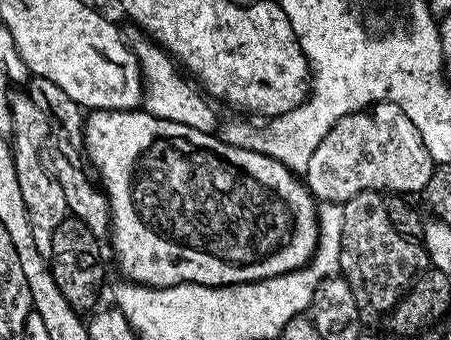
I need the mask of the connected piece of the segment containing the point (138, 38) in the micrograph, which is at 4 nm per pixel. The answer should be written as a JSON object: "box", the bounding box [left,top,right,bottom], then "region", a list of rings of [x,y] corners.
{"box":[127,28,219,134],"region":[[[133,28],[133,31],[128,31],[127,41],[133,47],[133,55],[141,65],[143,109],[151,116],[166,118],[175,124],[187,124],[187,128],[195,128],[204,134],[213,134],[219,126],[219,117],[217,118],[213,111],[214,103],[182,73],[178,63],[156,41],[147,40],[140,29]]]}

